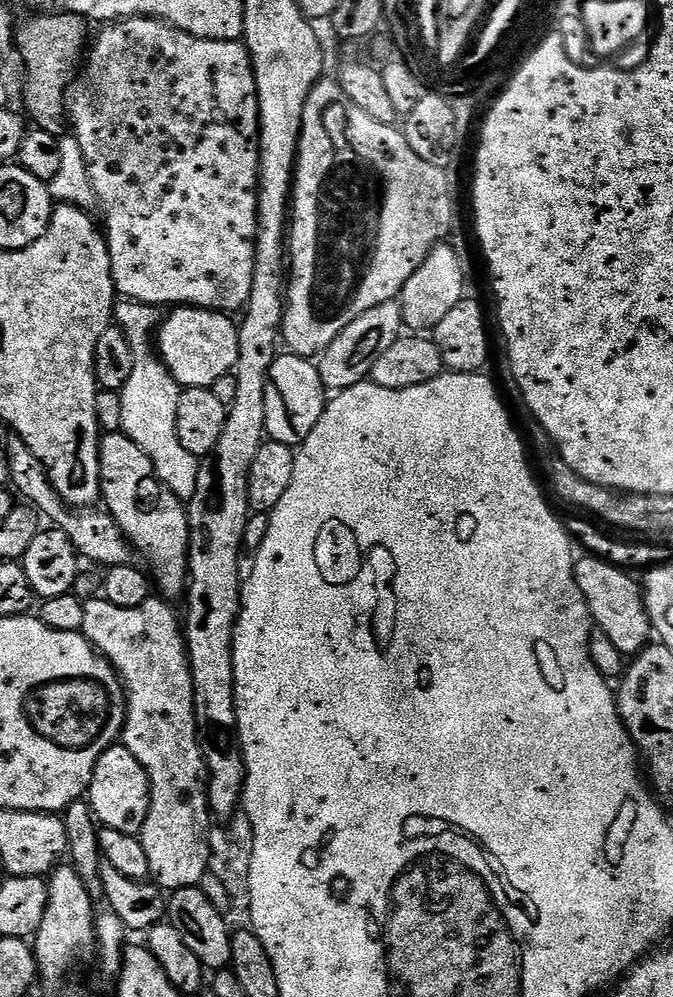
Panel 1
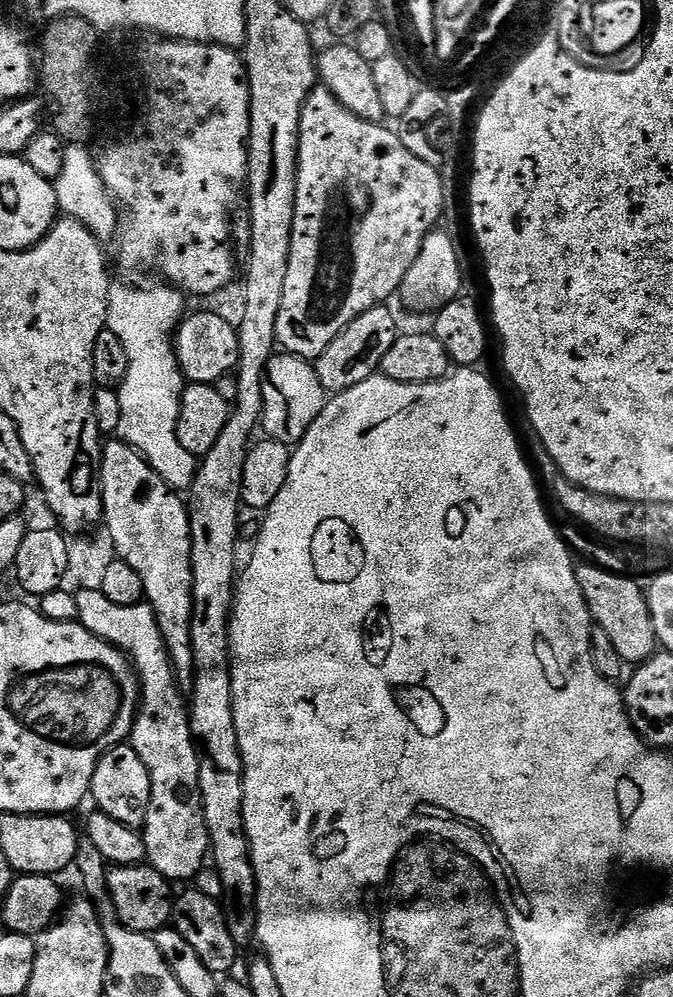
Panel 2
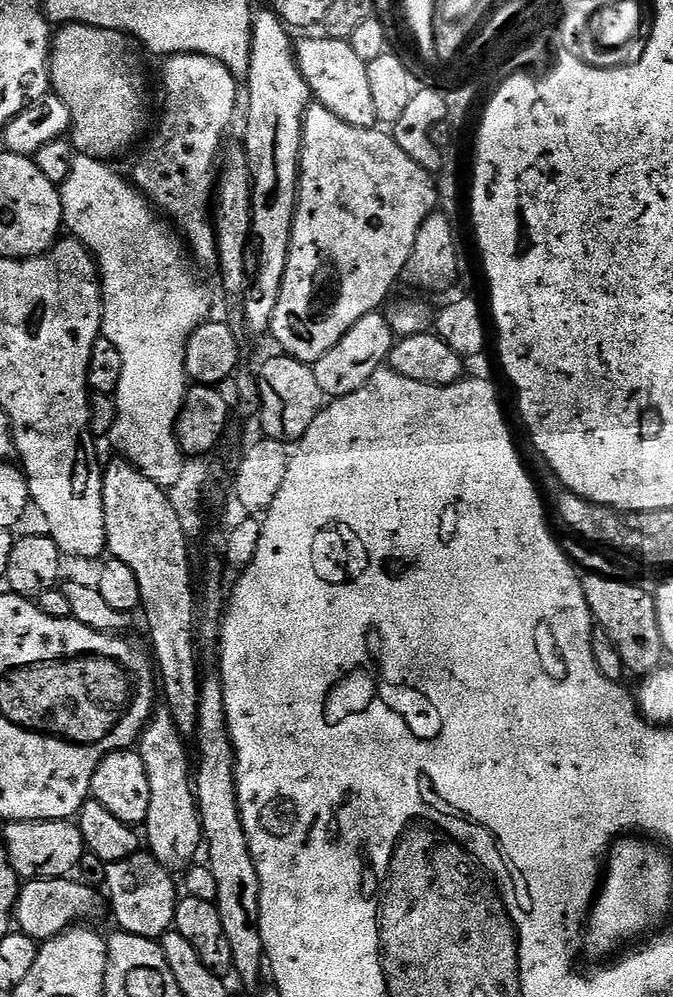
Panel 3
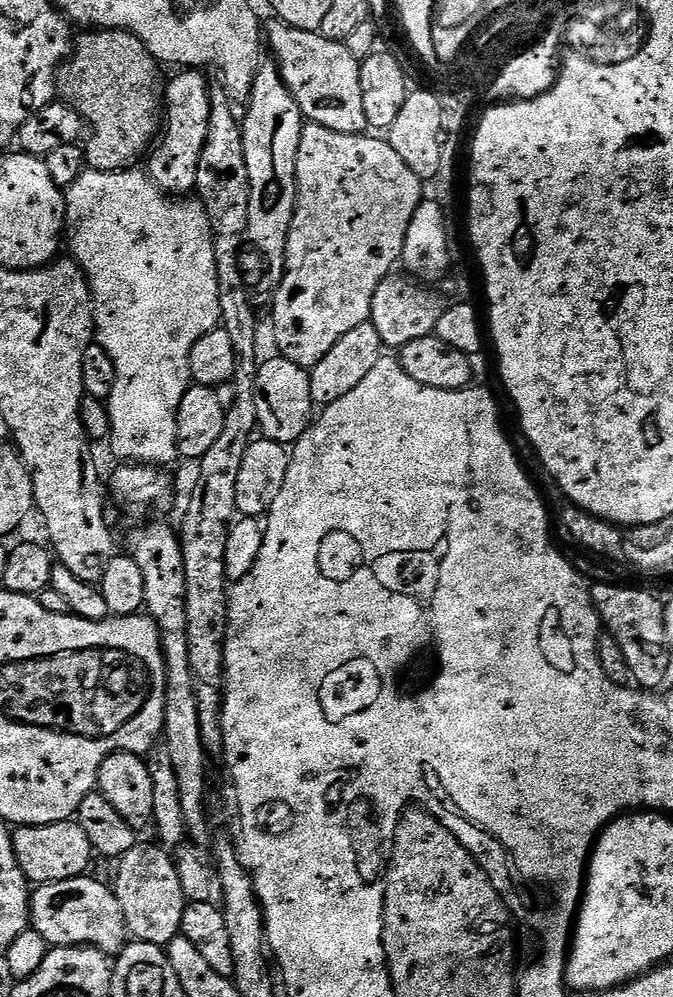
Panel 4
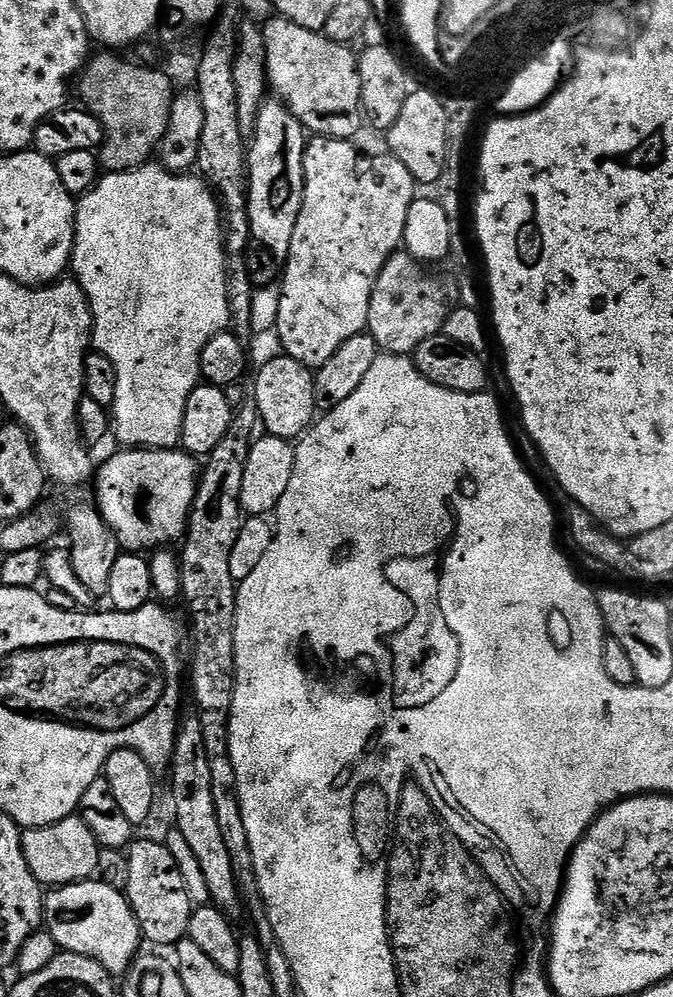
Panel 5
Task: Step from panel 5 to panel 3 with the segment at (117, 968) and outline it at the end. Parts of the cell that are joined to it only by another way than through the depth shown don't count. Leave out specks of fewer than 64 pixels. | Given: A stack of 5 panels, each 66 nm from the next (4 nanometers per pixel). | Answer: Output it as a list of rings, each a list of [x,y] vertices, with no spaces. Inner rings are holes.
[[[71,877],[52,880],[29,880],[21,885],[13,912],[15,925],[24,935],[37,942],[49,940],[65,929],[96,915],[104,904],[103,895],[87,883]]]

